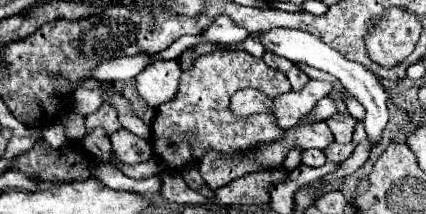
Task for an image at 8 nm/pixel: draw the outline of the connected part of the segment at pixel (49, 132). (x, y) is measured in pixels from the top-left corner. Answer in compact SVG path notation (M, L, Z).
M53 123L49 129L43 129L43 139L45 139L51 147L55 147L55 149L65 147L65 143L67 143L61 123Z

